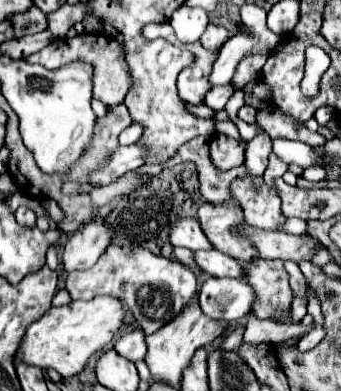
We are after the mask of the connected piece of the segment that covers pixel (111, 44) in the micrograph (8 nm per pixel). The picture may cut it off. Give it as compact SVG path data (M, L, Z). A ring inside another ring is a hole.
M83 33L83 35L77 35L73 39L53 39L47 47L43 47L41 51L33 53L27 57L29 63L37 63L37 65L43 65L47 69L57 69L57 67L63 67L65 63L71 63L71 61L87 61L93 65L93 97L95 99L101 99L105 105L117 105L125 99L127 91L133 87L133 77L131 77L131 71L127 67L127 61L125 61L125 55L123 55L123 49L121 49L121 43L115 39L115 37L109 37L105 33Z

